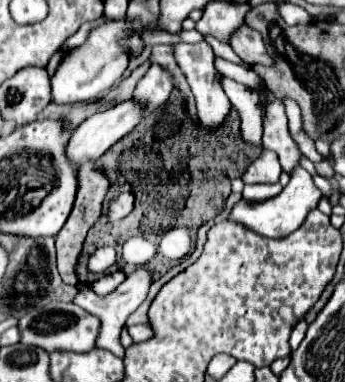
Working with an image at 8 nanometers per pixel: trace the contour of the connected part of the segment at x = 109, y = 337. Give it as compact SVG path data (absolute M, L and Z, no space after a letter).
M139 268L139 270L135 270L133 274L129 274L127 278L125 278L125 282L115 290L115 292L111 292L111 294L107 294L107 296L97 296L95 292L91 292L91 288L89 286L85 286L77 296L75 296L75 304L77 306L81 306L83 310L87 310L87 312L91 312L95 318L99 318L99 336L97 336L97 340L95 340L95 344L99 346L99 348L103 348L103 350L109 350L109 352L113 352L115 356L119 356L119 358L123 358L123 354L125 354L125 348L121 346L121 330L123 330L123 322L127 320L127 316L131 314L131 312L135 312L137 310L137 306L143 302L143 298L147 296L147 290L149 290L149 284L151 284L151 272L147 272L147 270L143 270L143 268Z

